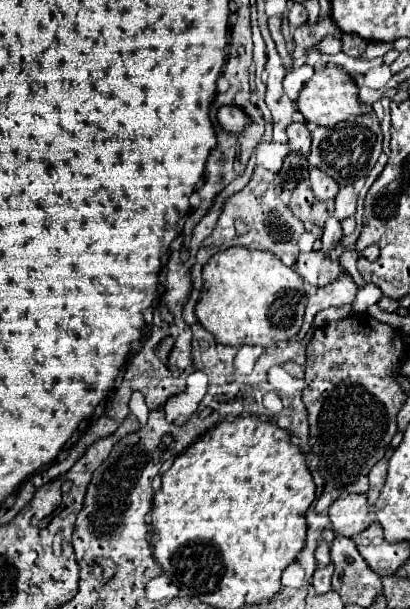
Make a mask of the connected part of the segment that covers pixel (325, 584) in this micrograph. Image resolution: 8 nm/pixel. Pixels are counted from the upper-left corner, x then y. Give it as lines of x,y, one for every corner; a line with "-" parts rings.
327,564
323,568
317,568
313,578
311,578
311,586
315,592
325,592
331,590
331,574
333,574
333,564

